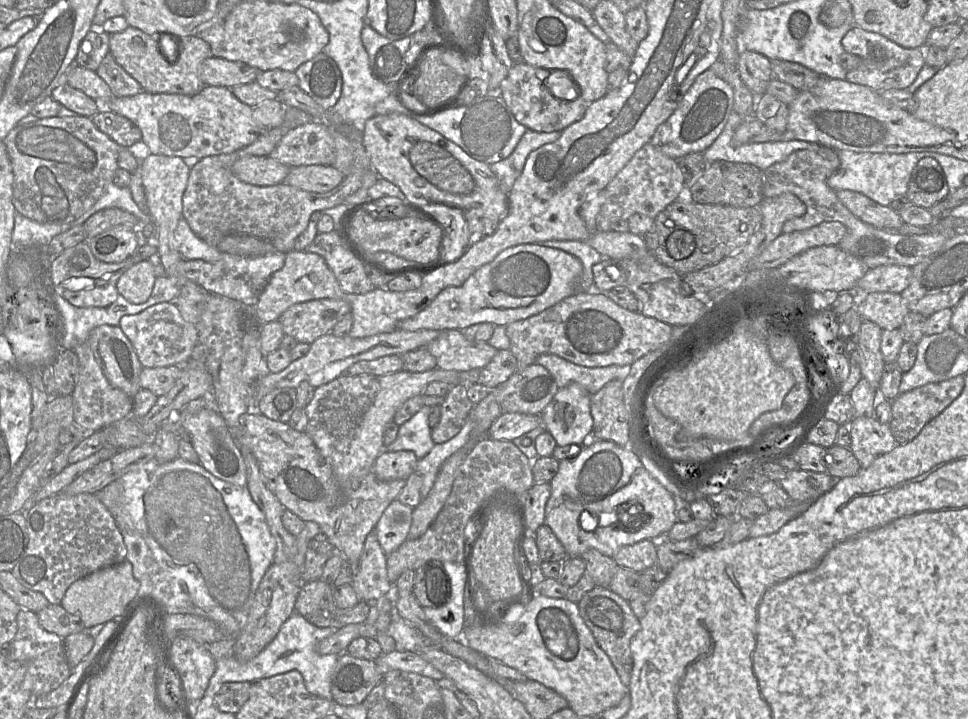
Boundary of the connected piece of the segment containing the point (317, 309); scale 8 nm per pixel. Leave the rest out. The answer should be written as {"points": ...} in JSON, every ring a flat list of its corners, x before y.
{"points":[[317,299,289,307,279,318,285,335,299,343,313,343,317,338,330,333,351,306,344,300]]}

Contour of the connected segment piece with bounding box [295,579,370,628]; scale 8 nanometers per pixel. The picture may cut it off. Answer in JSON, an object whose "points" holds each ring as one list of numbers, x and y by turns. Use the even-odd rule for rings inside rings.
{"points":[[317,579,302,585,295,612,318,627,342,628,363,623,370,614,370,605,360,601,352,608,340,608,335,602,332,584]]}

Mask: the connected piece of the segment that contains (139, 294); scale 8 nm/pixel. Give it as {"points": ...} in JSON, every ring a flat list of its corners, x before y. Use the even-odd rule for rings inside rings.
{"points":[[140,261,129,268,116,283,120,295,133,304,141,304,150,297,156,275,154,261]]}

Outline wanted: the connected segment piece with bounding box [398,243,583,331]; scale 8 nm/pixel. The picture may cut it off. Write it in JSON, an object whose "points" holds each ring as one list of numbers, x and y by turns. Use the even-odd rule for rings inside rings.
{"points":[[538,243,512,246,500,252,491,262,479,267,461,286,443,289,424,310,401,321,398,329,463,331,483,322,506,326,539,314,576,293,582,272,581,261,563,250]]}

